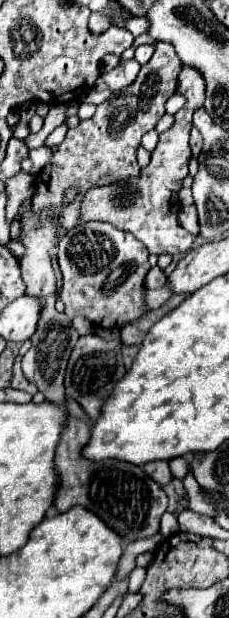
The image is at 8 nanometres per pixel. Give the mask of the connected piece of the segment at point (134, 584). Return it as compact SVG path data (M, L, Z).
M135 568L129 576L129 592L139 592L143 580L145 580L145 568Z

